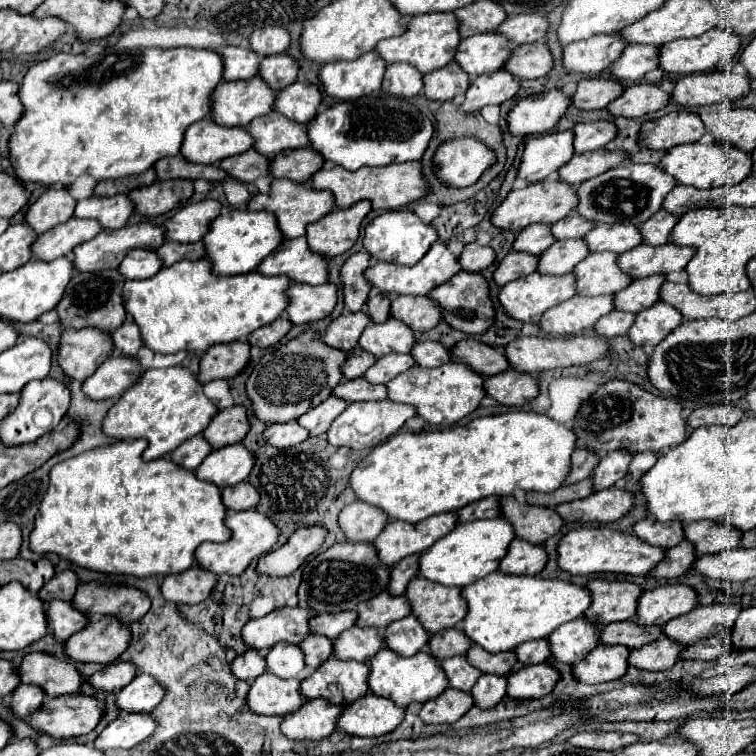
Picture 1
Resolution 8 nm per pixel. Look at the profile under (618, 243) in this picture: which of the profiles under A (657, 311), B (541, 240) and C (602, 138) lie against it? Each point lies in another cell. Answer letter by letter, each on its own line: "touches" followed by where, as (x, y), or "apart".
A: apart
B: apart
C: apart

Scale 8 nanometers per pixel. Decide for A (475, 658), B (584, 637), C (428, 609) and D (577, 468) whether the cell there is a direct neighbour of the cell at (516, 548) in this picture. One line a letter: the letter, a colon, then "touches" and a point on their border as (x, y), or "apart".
A: apart
B: apart
C: apart
D: apart

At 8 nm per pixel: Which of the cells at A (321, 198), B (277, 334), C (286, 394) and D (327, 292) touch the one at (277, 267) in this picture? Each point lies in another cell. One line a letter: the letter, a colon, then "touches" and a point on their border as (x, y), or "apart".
A: touches (293, 238)
B: apart
C: apart
D: touches (309, 284)

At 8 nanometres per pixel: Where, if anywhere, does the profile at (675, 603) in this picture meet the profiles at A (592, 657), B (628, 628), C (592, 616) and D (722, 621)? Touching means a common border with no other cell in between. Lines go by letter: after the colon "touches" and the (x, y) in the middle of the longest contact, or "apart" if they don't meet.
A: apart
B: touches (646, 625)
C: touches (636, 606)
D: touches (678, 615)

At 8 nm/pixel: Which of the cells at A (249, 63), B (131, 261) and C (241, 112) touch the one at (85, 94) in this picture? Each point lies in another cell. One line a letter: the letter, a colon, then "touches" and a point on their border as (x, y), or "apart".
A: touches (222, 61)
B: apart
C: touches (210, 95)

